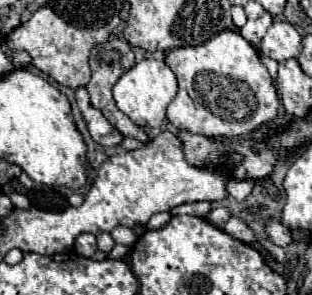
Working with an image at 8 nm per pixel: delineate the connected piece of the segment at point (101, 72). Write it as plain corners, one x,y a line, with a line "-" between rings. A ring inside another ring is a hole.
114,38
114,40
108,40
106,44
100,44
100,46
96,46
94,50
92,50
92,54
90,54
90,68
92,68
92,78
90,78
90,82
88,82
88,92
90,92
90,100
92,100
92,106
96,106
96,108
100,108
102,112
104,112
104,116
124,134
124,136
130,136
130,138
138,138
138,140
148,140
148,136
146,136
146,132
140,128
140,126
136,126
124,112
120,112
118,108
116,108
116,104
114,104
114,98
112,98
112,86
116,84
116,80
124,74
124,72
128,72
132,66
134,66
136,62
134,62
134,52
132,52
132,46
128,44
128,42
122,42
122,40
118,40
118,38

